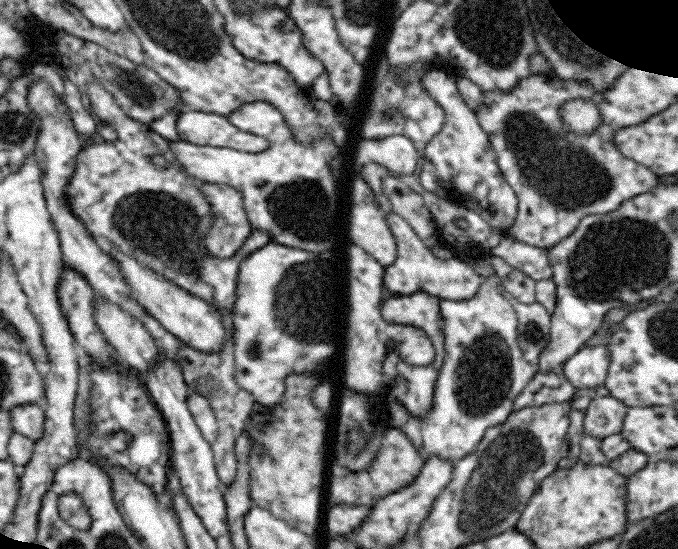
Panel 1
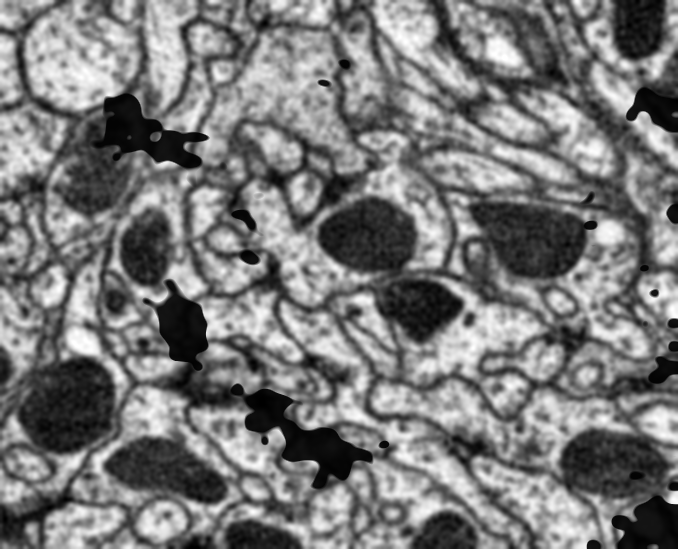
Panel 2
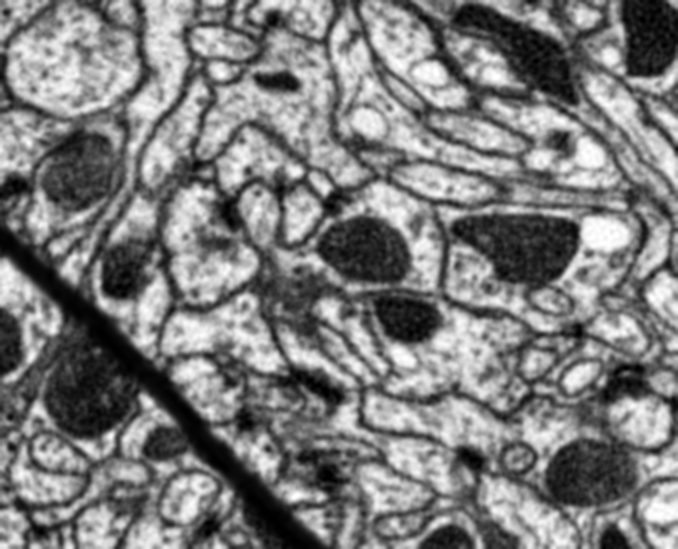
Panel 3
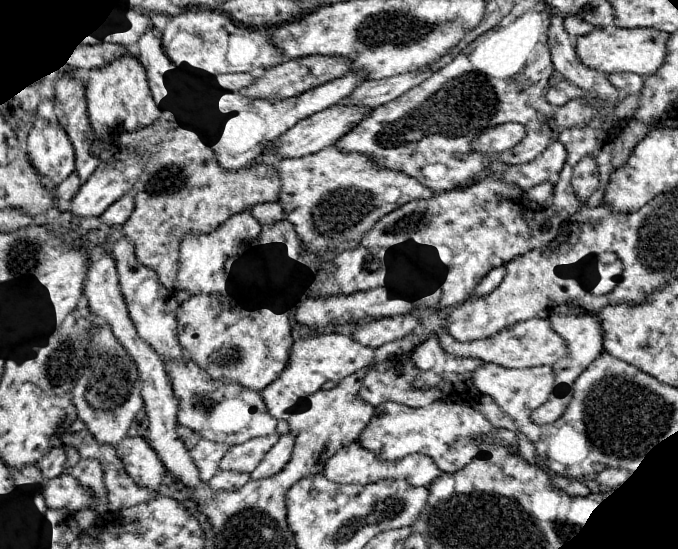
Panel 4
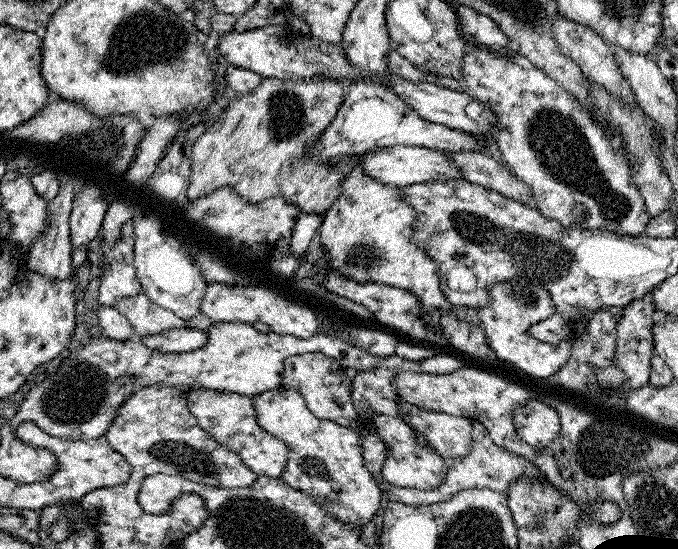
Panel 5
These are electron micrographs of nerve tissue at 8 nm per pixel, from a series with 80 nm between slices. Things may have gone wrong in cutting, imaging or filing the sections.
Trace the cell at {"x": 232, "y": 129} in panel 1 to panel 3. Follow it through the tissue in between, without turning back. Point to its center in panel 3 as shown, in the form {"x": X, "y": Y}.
{"x": 536, "y": 364}

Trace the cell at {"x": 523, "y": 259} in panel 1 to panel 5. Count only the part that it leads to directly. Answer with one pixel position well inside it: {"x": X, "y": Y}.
{"x": 187, "y": 340}

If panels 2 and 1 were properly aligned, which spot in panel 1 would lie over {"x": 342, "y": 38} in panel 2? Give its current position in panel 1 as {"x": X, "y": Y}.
{"x": 249, "y": 488}

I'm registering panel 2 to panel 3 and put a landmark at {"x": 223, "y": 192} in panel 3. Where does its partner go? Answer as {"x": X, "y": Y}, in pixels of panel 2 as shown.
{"x": 230, "y": 195}

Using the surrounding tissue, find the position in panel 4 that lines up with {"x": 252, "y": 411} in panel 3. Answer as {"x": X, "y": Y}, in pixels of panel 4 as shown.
{"x": 378, "y": 398}

